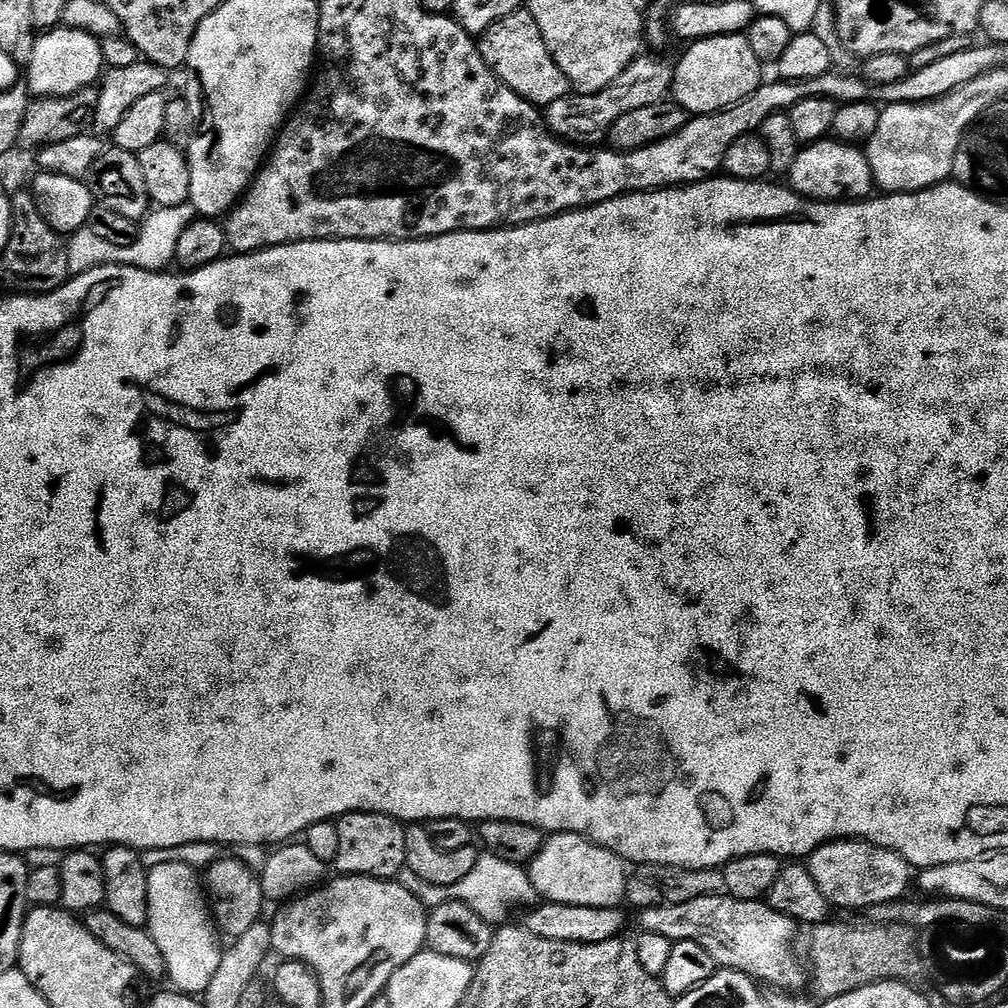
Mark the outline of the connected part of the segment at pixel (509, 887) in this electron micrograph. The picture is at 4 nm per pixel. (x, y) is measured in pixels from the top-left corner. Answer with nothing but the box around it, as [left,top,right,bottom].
[402,854,537,926]

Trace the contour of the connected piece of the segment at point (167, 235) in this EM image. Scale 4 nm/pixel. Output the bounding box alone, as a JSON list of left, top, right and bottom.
[67,202,197,273]

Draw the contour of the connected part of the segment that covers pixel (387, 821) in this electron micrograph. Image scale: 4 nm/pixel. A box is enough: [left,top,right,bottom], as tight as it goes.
[334,812,406,880]

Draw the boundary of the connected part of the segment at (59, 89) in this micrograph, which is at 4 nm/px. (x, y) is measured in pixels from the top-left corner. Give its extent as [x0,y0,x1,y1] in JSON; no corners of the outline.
[26,28,106,97]

